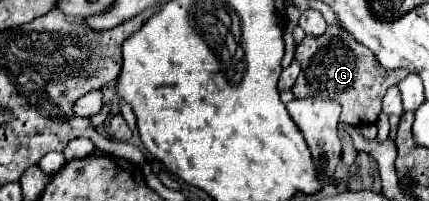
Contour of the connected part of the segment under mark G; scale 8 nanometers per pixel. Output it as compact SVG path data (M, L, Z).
M329 24L321 36L305 36L295 50L295 58L301 62L301 74L293 86L295 98L339 102L343 108L341 122L349 126L375 124L381 114L381 100L387 88L409 74L407 70L383 70L377 56L337 24Z

